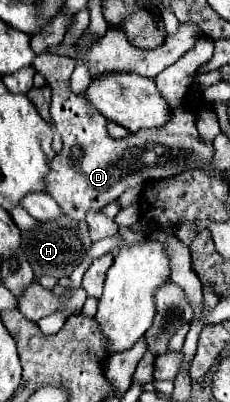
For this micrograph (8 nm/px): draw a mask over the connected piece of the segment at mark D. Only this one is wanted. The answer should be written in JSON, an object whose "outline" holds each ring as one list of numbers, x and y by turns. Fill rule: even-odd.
{"outline":[[40,53,34,57,32,67,46,79,52,89,50,115,56,131,62,137,62,151,52,159,50,173,44,179,44,191,54,197,64,215,72,219,84,219,88,209,102,209,110,201,118,199,130,185,146,183,152,179,172,177,188,169,212,171,212,143,204,143,198,137,196,117,186,109,178,109,166,127,142,129,130,133,124,139,112,139,106,131,106,119,98,111,86,105,82,95,72,93,70,73,74,61,56,53]]}

